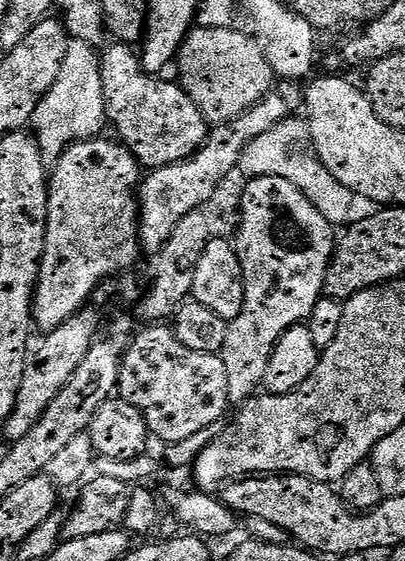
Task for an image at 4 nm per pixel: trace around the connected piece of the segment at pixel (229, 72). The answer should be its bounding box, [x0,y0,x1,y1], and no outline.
[176,26,276,125]

